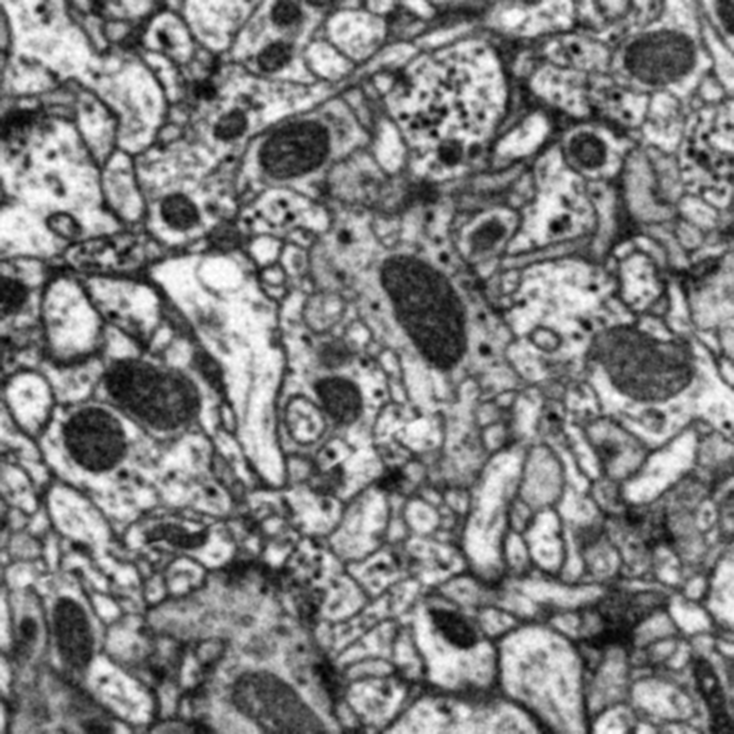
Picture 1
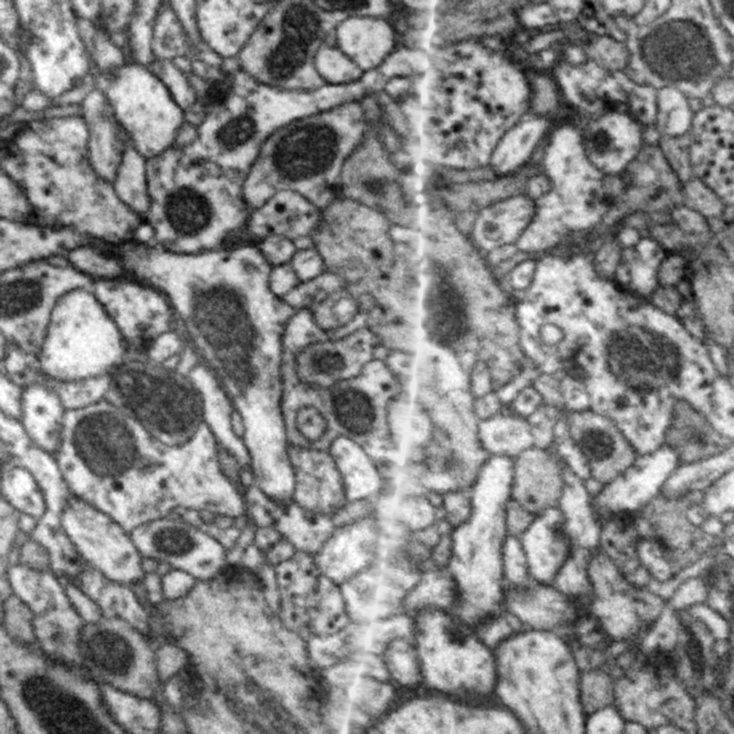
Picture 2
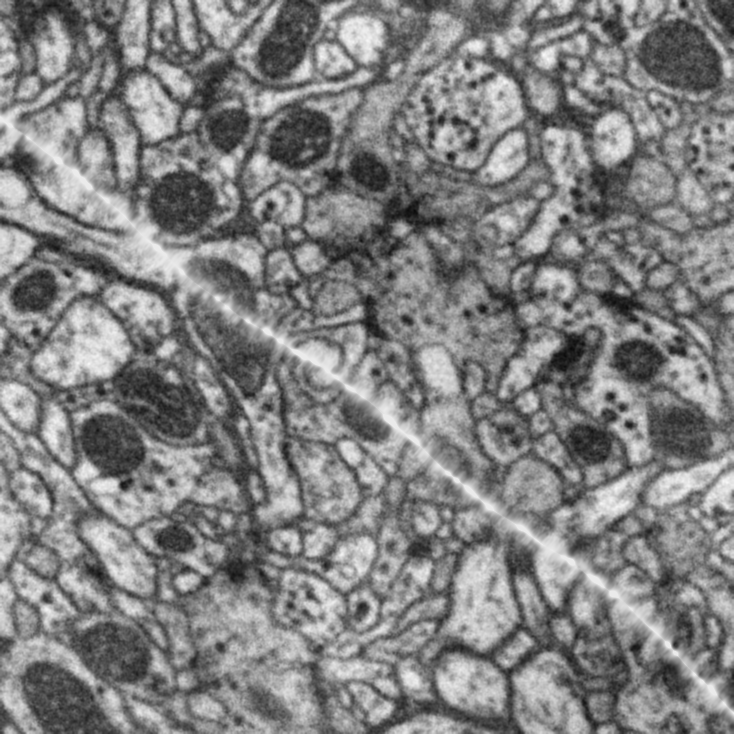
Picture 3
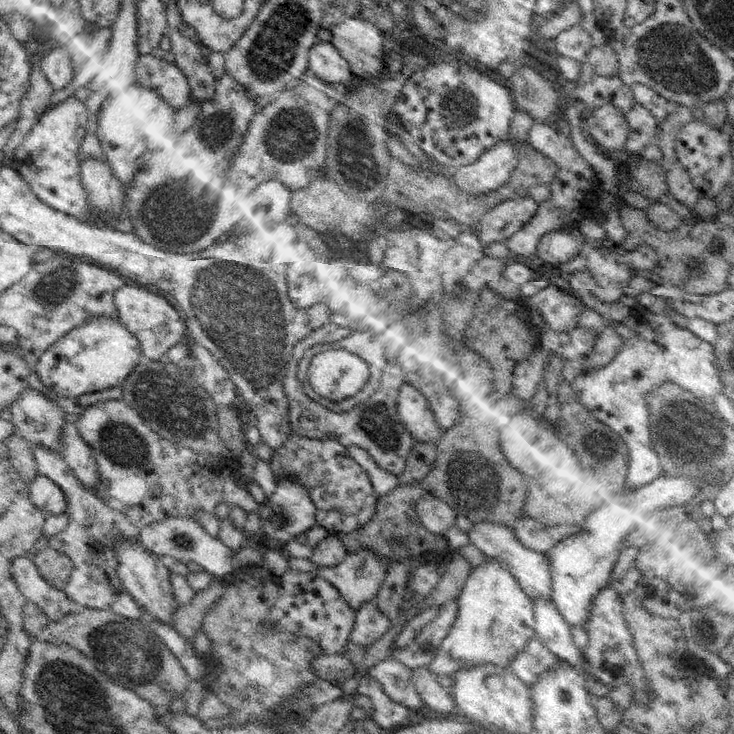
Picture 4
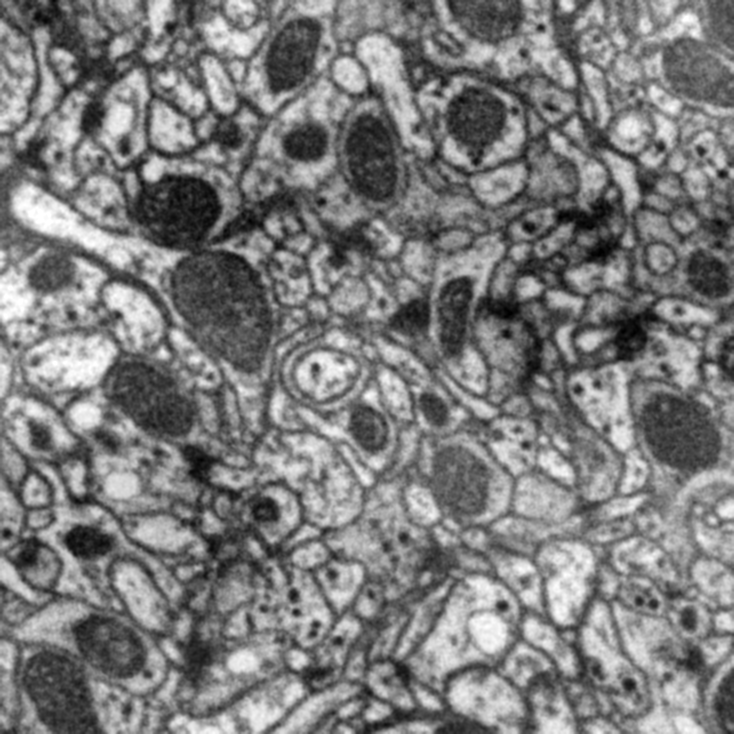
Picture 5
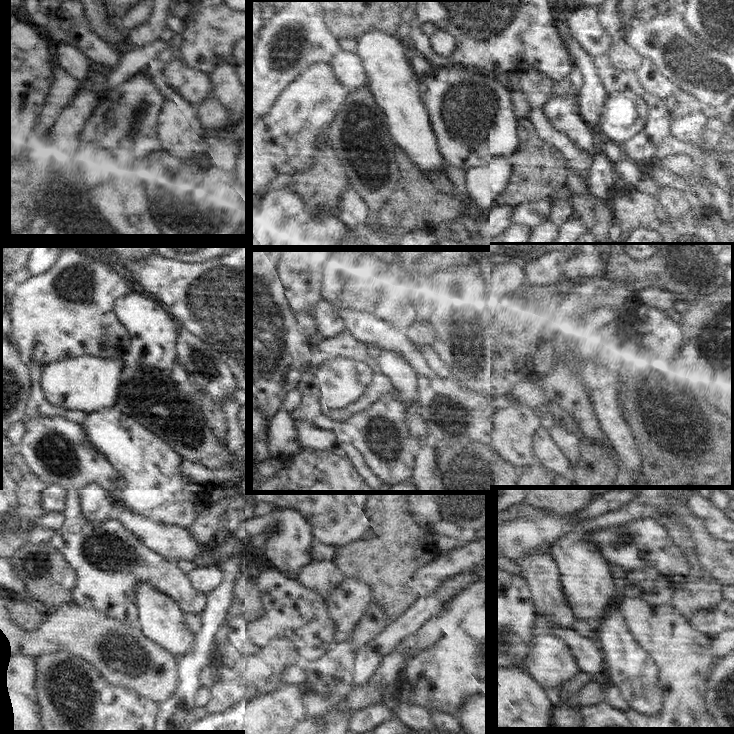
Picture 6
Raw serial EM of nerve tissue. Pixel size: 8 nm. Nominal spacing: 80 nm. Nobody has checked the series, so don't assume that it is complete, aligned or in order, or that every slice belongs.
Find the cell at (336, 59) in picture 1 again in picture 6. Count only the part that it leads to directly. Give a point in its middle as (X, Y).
(348, 68)

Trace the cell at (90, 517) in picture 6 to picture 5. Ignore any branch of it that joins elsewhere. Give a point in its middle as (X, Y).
(75, 470)

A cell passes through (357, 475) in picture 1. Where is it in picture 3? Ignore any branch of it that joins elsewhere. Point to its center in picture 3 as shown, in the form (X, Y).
(373, 480)

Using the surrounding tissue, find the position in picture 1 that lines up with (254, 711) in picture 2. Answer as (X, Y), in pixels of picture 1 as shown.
(264, 702)

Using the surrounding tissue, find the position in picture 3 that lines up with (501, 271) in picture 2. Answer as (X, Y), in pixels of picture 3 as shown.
(494, 272)

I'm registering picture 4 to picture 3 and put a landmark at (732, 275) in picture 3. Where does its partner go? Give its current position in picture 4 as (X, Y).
(722, 274)

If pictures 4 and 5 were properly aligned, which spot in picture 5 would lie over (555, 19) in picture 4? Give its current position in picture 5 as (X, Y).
(571, 25)

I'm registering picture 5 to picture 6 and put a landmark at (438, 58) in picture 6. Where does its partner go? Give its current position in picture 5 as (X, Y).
(442, 67)

